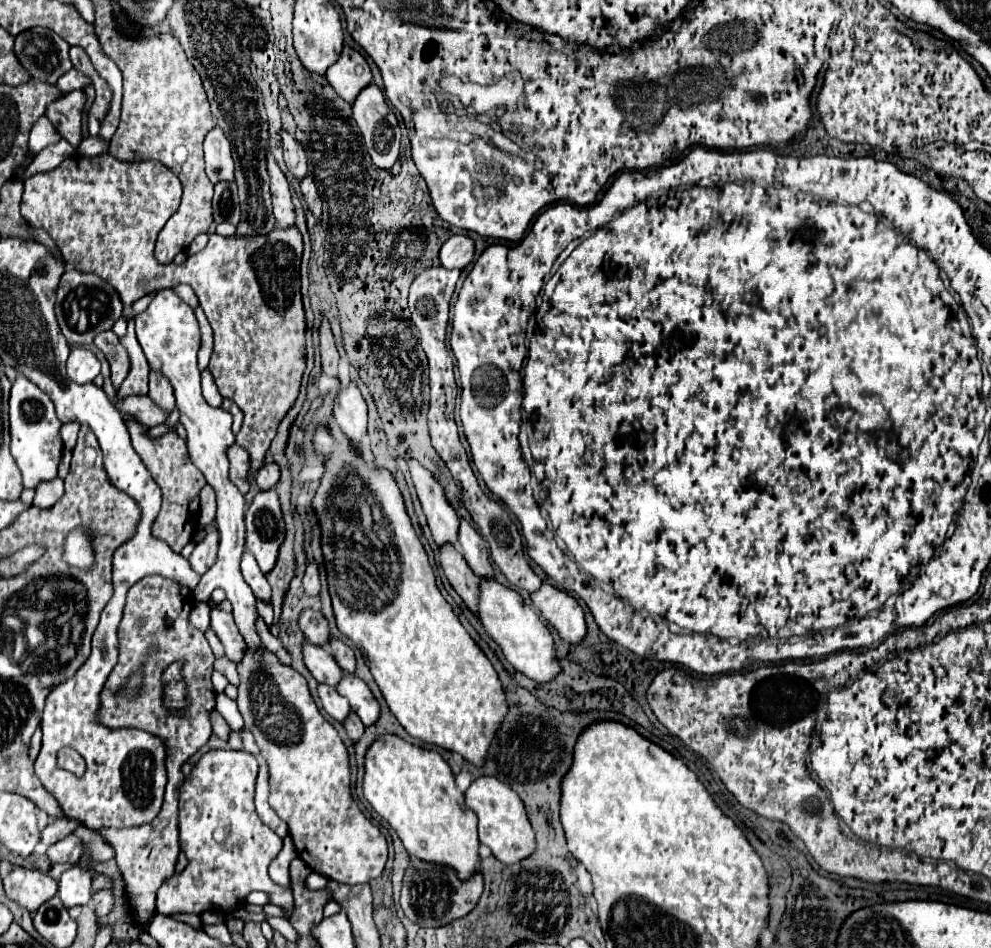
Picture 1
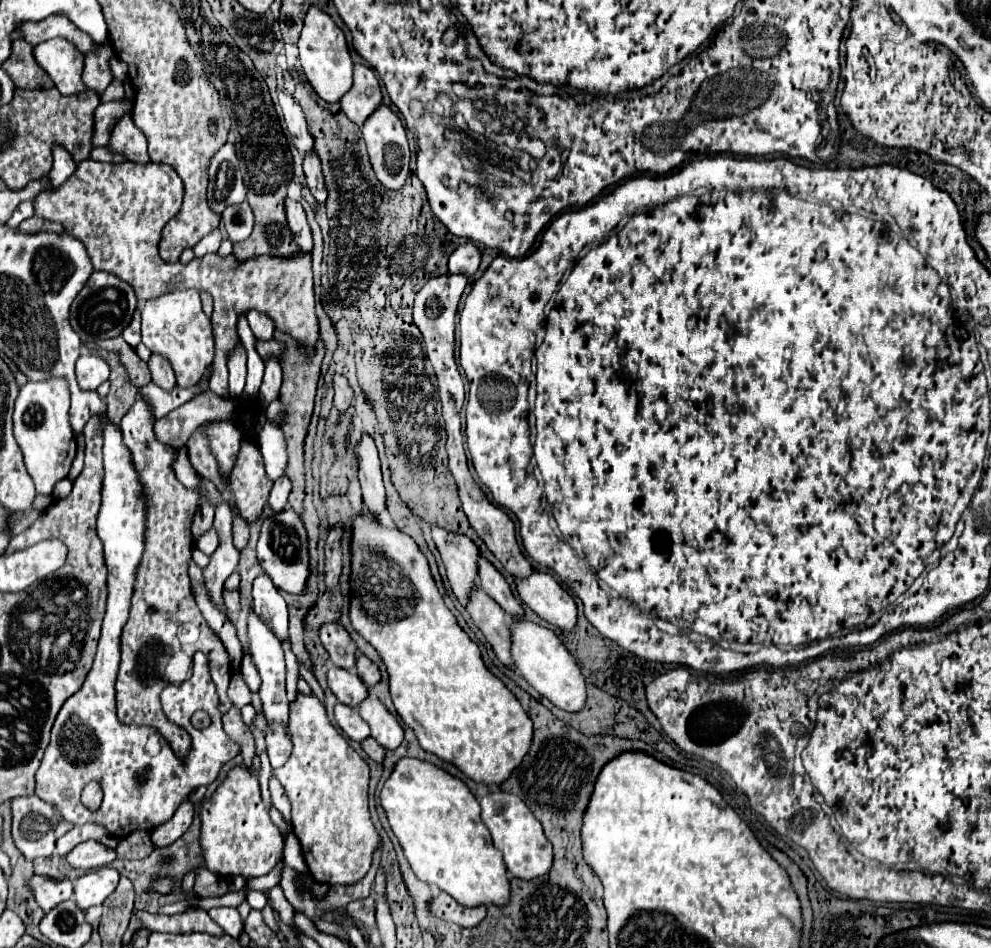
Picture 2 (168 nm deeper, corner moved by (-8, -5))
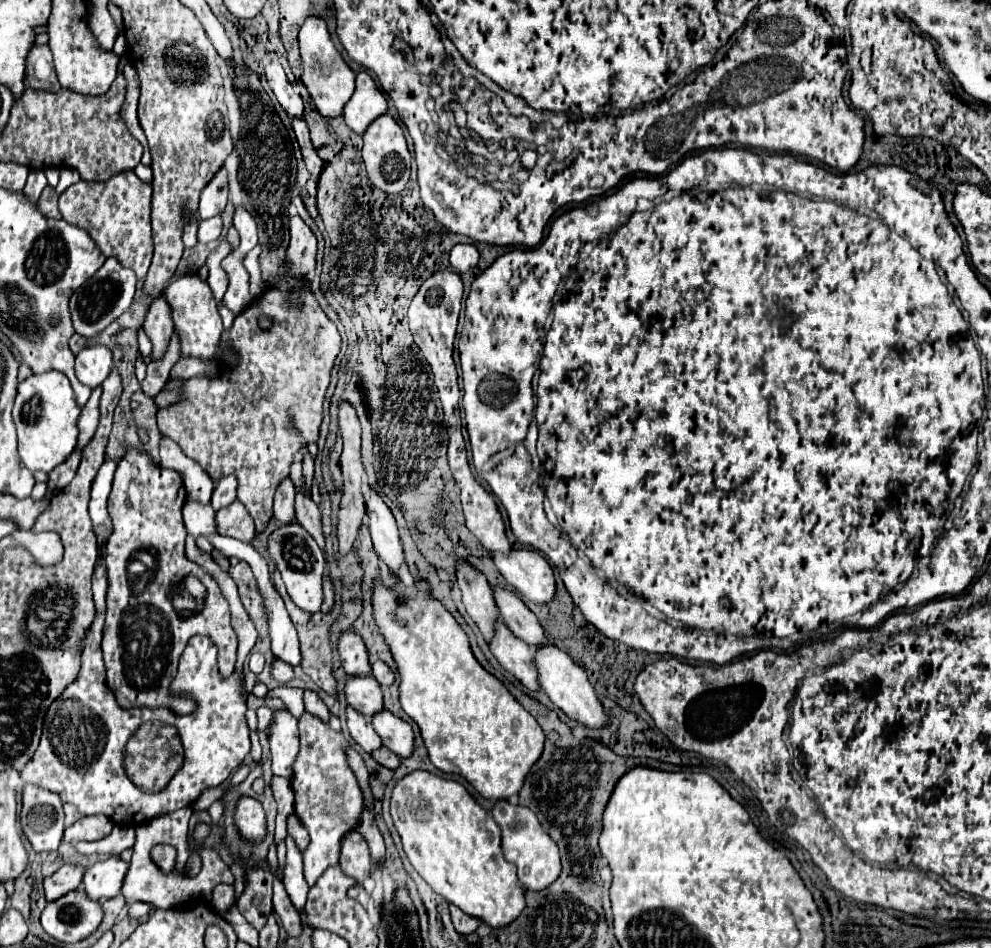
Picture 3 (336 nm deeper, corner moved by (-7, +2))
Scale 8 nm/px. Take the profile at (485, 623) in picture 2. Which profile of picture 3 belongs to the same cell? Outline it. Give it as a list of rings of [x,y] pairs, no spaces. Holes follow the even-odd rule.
[[[498,621],[498,633],[494,635],[494,641],[490,641],[490,651],[498,663],[526,689],[540,691],[534,651],[524,641],[518,641],[518,637],[506,631],[506,625],[502,621]]]

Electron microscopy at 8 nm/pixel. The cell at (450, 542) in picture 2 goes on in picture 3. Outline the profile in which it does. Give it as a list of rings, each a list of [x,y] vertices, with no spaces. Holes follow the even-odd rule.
[[[458,561],[456,585],[462,591],[462,603],[468,615],[478,625],[486,643],[490,643],[494,637],[494,625],[500,619],[500,613],[494,601],[494,591],[490,589],[486,577],[482,577],[482,573],[478,573],[476,569],[470,569],[470,565],[466,565],[464,561]]]

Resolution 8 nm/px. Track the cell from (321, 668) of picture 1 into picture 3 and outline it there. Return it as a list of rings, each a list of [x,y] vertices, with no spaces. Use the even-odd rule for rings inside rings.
[[[348,677],[346,701],[352,709],[356,709],[368,719],[372,719],[384,709],[382,687],[374,677]]]

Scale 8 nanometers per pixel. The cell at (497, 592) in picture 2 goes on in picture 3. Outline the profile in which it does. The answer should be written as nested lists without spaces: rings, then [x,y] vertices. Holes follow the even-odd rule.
[[[494,589],[494,599],[502,623],[512,631],[512,635],[522,639],[530,647],[542,647],[546,643],[544,629],[538,623],[538,617],[520,601],[520,597],[506,589]]]

